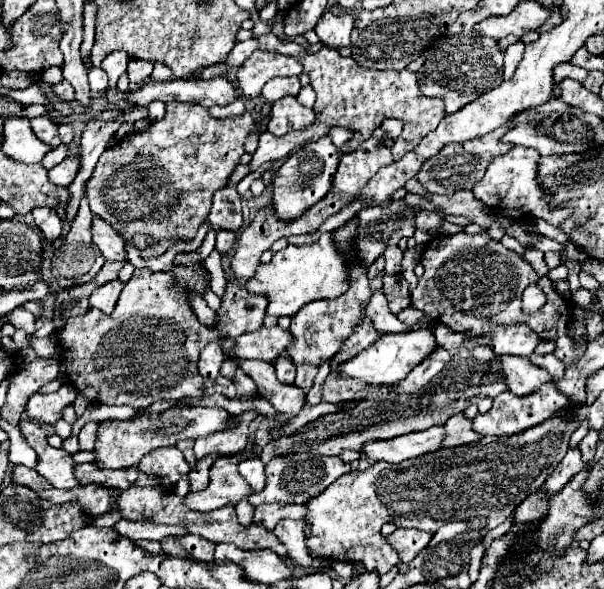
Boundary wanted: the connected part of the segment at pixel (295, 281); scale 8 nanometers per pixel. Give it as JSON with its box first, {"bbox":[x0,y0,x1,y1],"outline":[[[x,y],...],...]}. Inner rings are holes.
{"bbox":[245,233,347,315],"outline":[[[323,233],[321,239],[313,245],[305,245],[305,247],[295,247],[295,245],[287,245],[283,251],[277,251],[273,255],[273,259],[269,263],[261,263],[255,271],[255,275],[251,279],[247,279],[245,289],[257,295],[267,297],[269,305],[267,305],[267,315],[295,315],[305,303],[315,301],[315,299],[335,299],[341,295],[341,291],[347,289],[347,267],[345,267],[345,259],[335,251],[333,241],[331,241],[331,233]]]}

